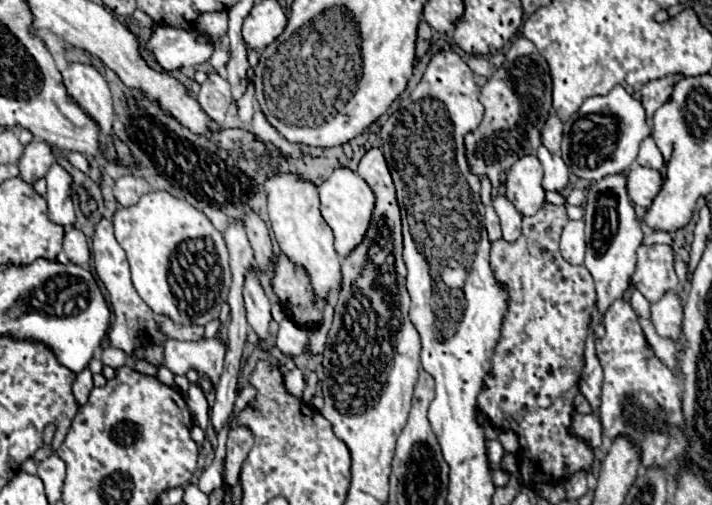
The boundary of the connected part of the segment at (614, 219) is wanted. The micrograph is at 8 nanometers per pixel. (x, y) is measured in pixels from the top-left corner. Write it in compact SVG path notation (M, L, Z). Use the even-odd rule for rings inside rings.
M611 174L605 176L599 182L593 182L591 188L587 190L587 200L585 200L585 234L587 234L587 254L585 254L585 266L591 272L595 280L595 290L597 290L597 302L595 302L595 312L591 326L595 330L595 338L601 338L601 316L605 308L617 298L623 298L623 292L629 288L631 274L635 270L635 250L639 248L643 240L643 230L641 222L635 214L633 202L627 194L627 174ZM607 194L609 200L601 202L599 198Z

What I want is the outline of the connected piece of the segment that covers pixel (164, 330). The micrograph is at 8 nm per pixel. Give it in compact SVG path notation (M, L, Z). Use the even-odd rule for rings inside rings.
M101 218L101 222L95 228L95 236L93 236L93 262L95 262L95 270L99 280L105 284L107 292L109 292L109 300L113 306L113 326L109 330L109 344L113 348L123 350L133 362L145 360L153 366L163 366L163 350L165 350L165 342L167 340L197 340L197 334L203 334L205 328L191 324L191 326L183 326L183 324L175 324L171 318L155 314L135 292L133 284L131 284L131 276L129 276L129 264L127 264L127 256L125 250L117 244L115 236L113 236L113 224L111 220Z

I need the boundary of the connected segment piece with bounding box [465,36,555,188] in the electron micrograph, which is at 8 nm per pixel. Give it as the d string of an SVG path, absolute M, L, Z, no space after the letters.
M519 36L511 44L505 54L505 62L481 88L479 100L485 106L485 116L481 124L465 136L465 156L475 176L487 176L493 188L499 188L517 158L537 152L545 122L549 114L555 112L549 64L531 40Z

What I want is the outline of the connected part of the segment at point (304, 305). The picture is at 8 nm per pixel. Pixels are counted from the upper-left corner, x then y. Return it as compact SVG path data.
M283 254L275 262L273 290L281 298L287 316L293 318L297 324L305 328L315 328L321 324L325 302L313 298L313 290L305 270L293 266L289 260L285 260Z

